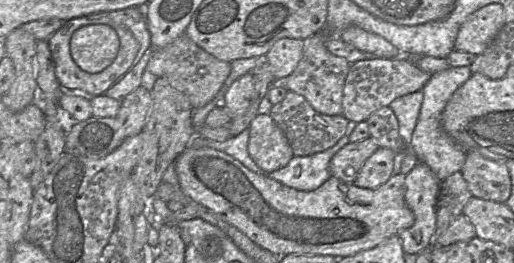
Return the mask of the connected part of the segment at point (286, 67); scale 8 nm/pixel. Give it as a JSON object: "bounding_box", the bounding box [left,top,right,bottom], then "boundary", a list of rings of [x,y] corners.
{"bounding_box":[265,37,304,82],"boundary":[[[284,37],[278,39],[265,54],[274,80],[282,82],[297,66],[304,47],[304,39]]]}

